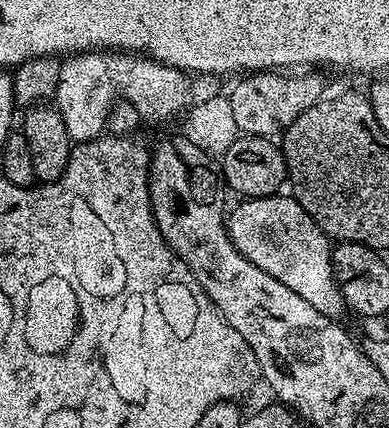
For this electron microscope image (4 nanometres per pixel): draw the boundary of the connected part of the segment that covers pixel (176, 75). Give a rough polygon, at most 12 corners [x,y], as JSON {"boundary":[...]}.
{"boundary":[[98,50],[68,55],[53,97],[74,143],[115,102],[165,122],[193,102],[179,68]]}

